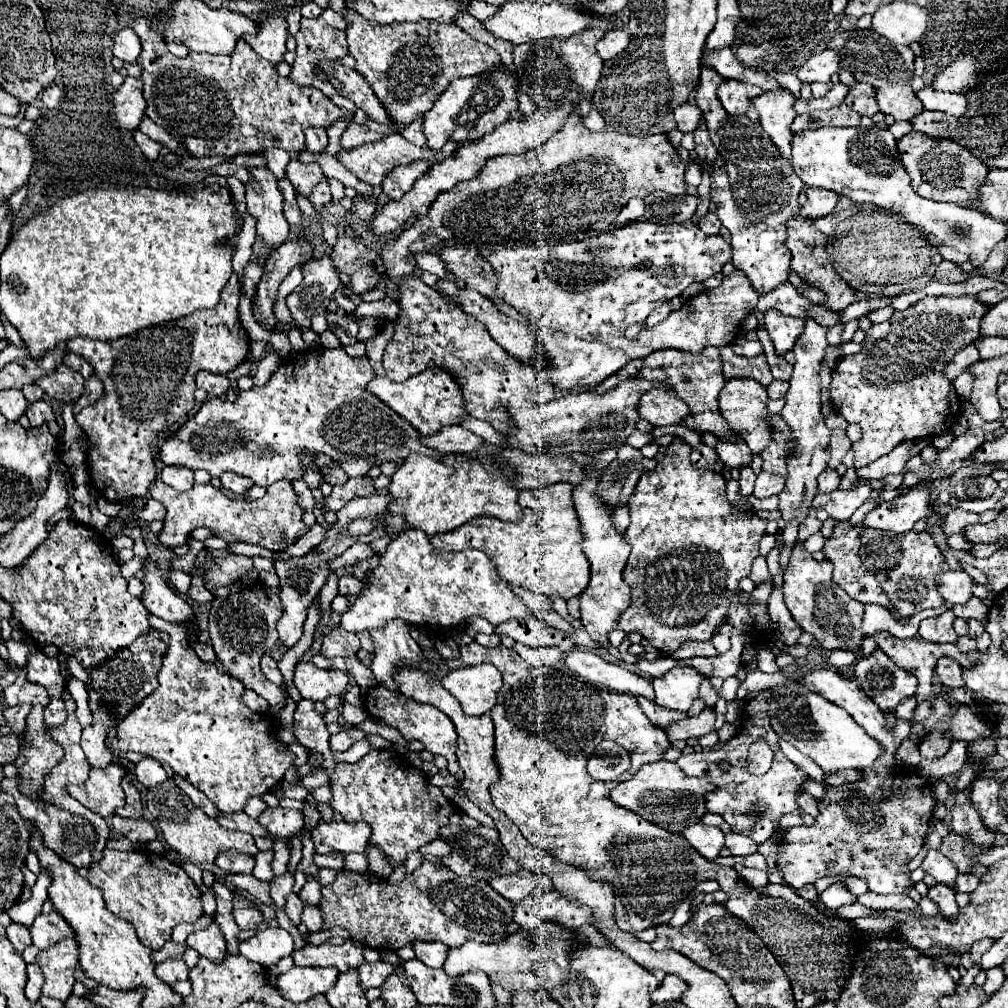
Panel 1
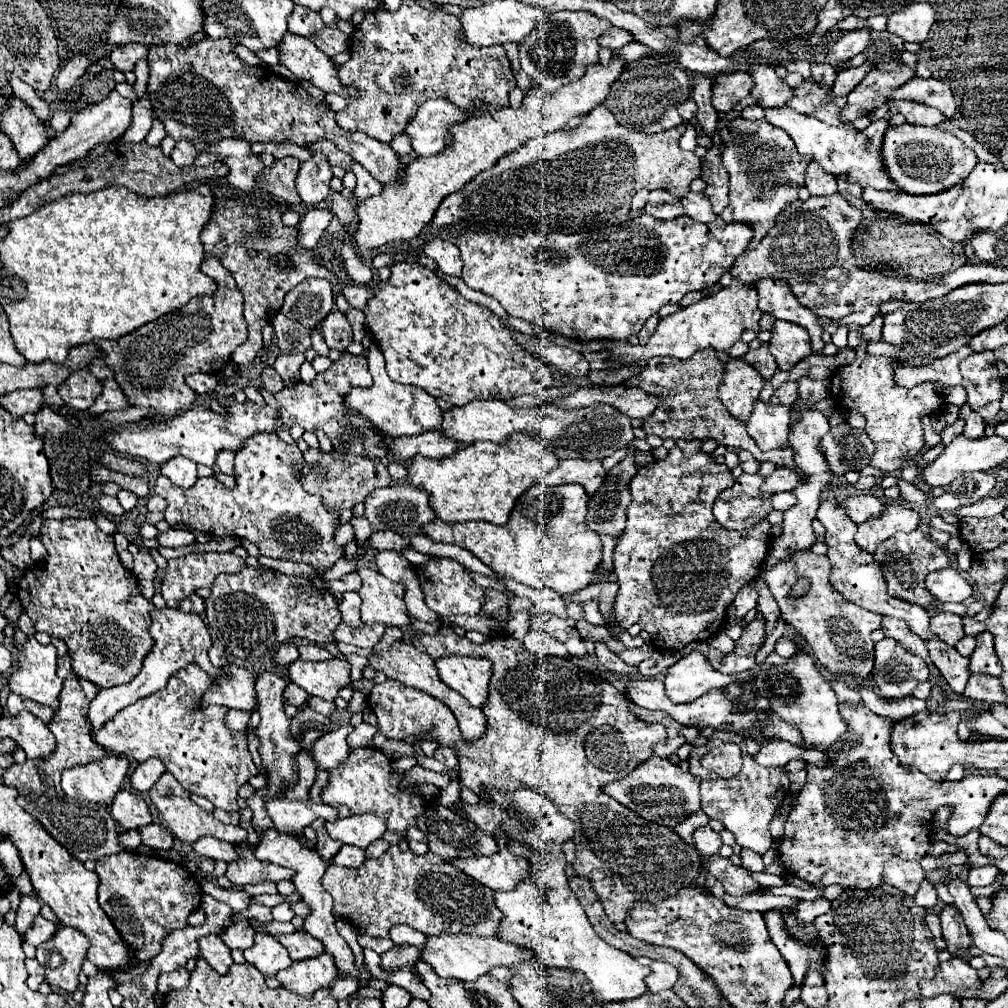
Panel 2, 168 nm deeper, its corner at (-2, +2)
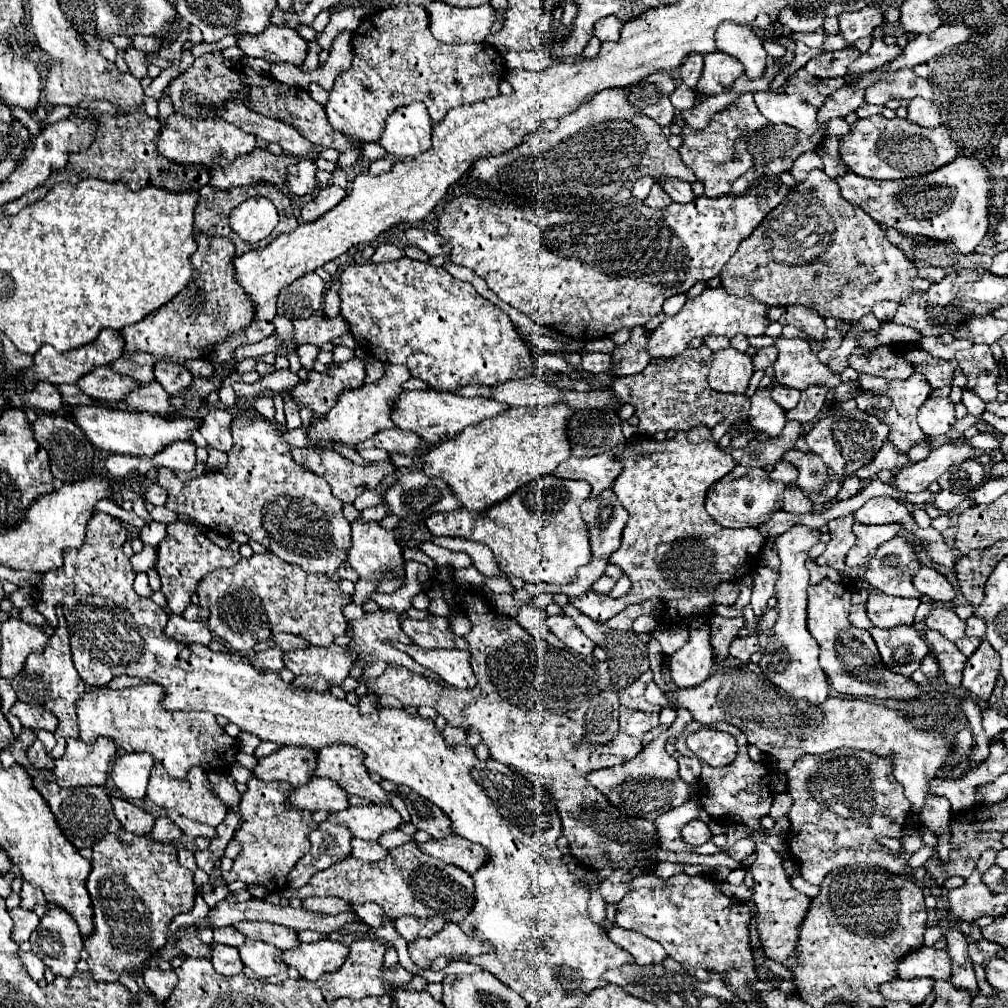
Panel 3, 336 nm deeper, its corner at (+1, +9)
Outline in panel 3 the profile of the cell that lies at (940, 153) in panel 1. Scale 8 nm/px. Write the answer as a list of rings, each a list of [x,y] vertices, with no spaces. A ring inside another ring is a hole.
[[[874,115],[868,119],[858,119],[850,125],[850,133],[840,139],[840,159],[842,163],[858,173],[860,177],[870,179],[904,179],[904,177],[918,177],[930,173],[946,163],[950,163],[958,149],[952,143],[946,127],[926,129],[906,119],[886,119],[882,115]]]

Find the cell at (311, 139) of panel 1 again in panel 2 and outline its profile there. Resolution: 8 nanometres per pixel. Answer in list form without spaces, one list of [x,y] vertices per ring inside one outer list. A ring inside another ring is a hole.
[[[313,156],[311,160],[303,162],[297,176],[297,192],[301,200],[305,204],[323,202],[331,194],[331,186],[329,186],[331,178],[333,172],[325,156]]]

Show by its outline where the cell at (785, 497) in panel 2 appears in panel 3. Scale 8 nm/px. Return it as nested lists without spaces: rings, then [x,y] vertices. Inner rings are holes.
[[[786,487],[786,491],[784,491],[784,503],[782,503],[784,511],[790,511],[790,513],[808,513],[814,507],[816,505],[810,505],[800,491],[792,491],[790,487]]]

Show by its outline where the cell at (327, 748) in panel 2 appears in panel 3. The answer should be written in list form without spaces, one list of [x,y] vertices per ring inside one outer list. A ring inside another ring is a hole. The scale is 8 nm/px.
[[[280,747],[276,753],[258,759],[254,777],[260,781],[286,781],[292,787],[302,787],[310,781],[316,767],[316,753],[306,747]]]

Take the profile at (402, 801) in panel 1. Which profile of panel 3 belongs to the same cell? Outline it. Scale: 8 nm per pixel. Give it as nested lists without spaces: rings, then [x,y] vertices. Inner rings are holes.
[[[328,745],[316,751],[316,769],[314,775],[318,777],[328,777],[338,781],[338,785],[342,785],[350,795],[358,795],[358,797],[366,797],[376,805],[388,805],[388,793],[370,779],[366,767],[364,767],[364,753],[352,745]]]

